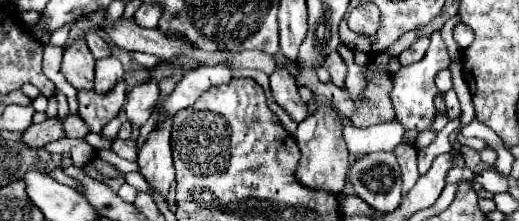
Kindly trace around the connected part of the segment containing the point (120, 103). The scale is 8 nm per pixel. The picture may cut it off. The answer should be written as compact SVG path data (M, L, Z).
M120 81L116 85L116 89L112 93L104 93L104 95L96 95L92 91L78 91L78 101L80 101L80 109L78 115L84 119L84 123L90 127L92 133L102 133L102 127L112 121L118 111L124 107L124 99L126 99L126 85L124 81Z

